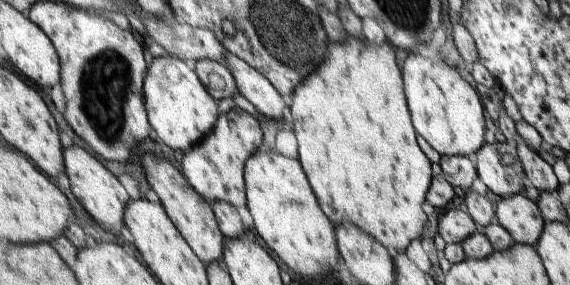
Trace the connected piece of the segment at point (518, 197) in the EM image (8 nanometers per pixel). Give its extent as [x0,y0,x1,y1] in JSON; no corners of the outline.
[495,193,545,246]

